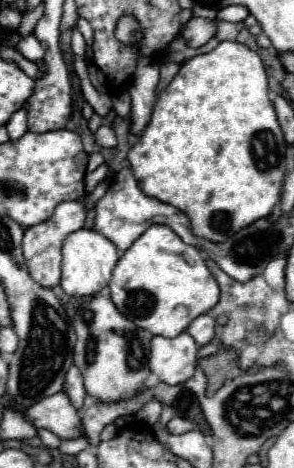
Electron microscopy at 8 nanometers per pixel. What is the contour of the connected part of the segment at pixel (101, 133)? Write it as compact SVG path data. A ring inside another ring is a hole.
M100 125L100 129L94 133L94 137L100 147L106 147L106 149L116 147L116 135L114 135L112 127L108 127L108 125Z

